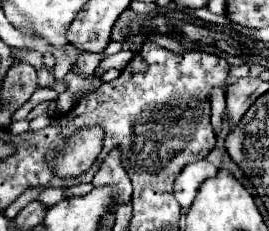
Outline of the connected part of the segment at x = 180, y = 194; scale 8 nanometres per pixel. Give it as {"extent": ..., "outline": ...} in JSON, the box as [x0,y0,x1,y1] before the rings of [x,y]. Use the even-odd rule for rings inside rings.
{"extent":[175,160,217,210],"outline":[[[199,160],[199,162],[187,164],[187,168],[183,168],[183,172],[175,180],[175,198],[183,210],[187,210],[189,204],[195,200],[203,180],[207,180],[209,176],[215,176],[215,174],[217,174],[217,168],[207,160]]]}

